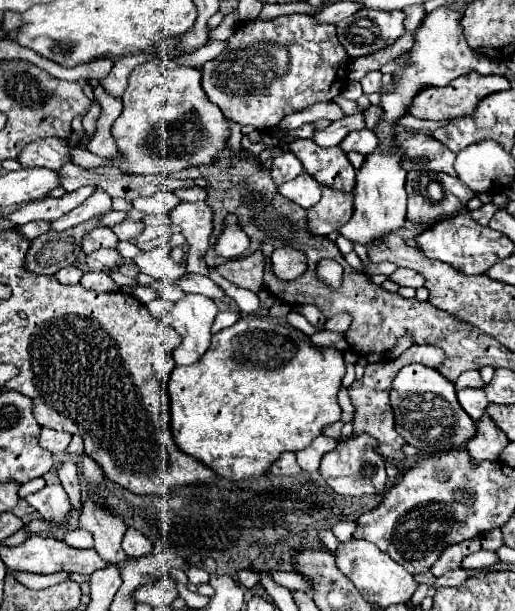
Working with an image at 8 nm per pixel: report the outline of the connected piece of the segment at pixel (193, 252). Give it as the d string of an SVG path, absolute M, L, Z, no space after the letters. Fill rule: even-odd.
M180 203L172 211L172 225L180 225L182 235L188 241L188 259L186 269L188 273L208 273L208 265L204 261L204 255L210 245L212 235L212 209L202 203Z

